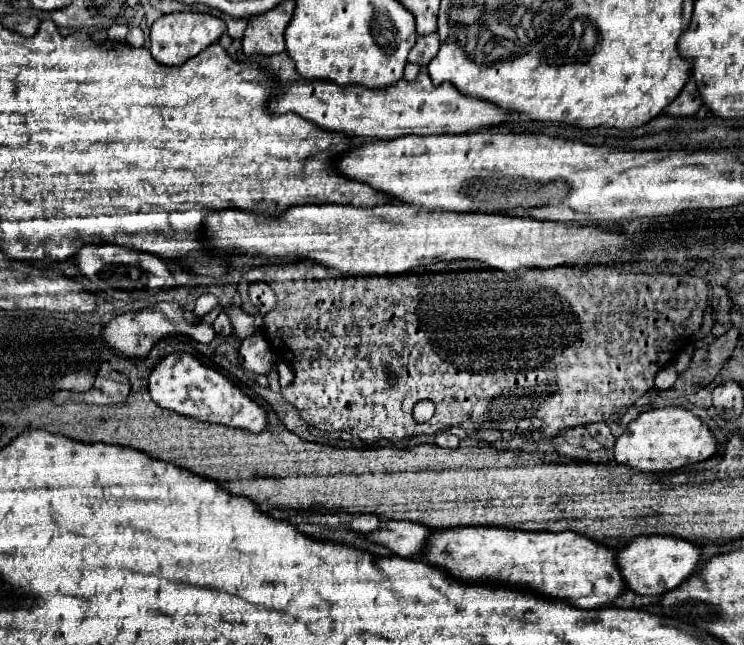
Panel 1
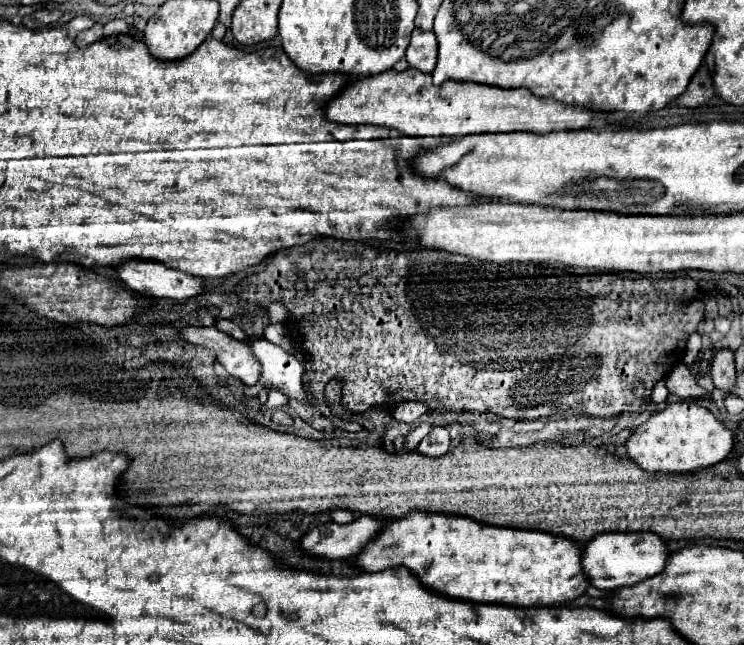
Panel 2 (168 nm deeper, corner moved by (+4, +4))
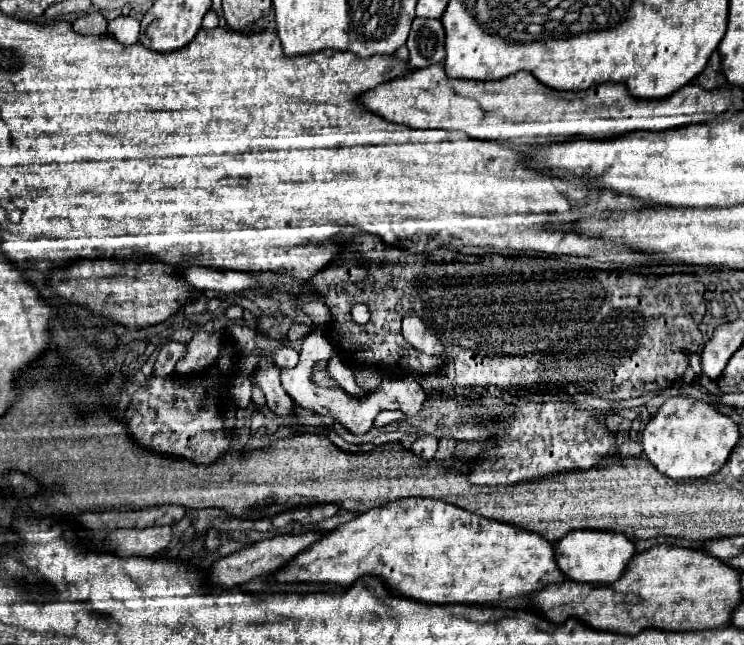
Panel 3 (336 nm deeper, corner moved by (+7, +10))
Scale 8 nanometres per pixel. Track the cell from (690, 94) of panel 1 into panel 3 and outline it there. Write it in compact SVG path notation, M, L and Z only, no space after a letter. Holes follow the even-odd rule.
M714 52L706 64L706 68L700 72L700 76L694 80L694 84L702 86L704 90L714 90L726 84L726 78L722 74L722 66L720 66L720 56Z

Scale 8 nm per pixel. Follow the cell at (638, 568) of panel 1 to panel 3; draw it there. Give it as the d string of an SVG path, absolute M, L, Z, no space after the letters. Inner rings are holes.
M574 530L568 532L556 544L556 560L558 568L574 582L586 584L612 584L624 570L628 568L630 560L636 556L636 544L628 540L622 532L592 532L592 530Z

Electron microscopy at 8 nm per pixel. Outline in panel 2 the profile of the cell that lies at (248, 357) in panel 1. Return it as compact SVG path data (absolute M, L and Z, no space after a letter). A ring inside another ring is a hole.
M253 340L249 344L251 352L259 360L263 374L261 380L255 384L257 388L273 386L281 390L287 398L307 402L307 390L303 386L303 372L305 366L295 356L287 354L283 348L267 342L267 340Z

